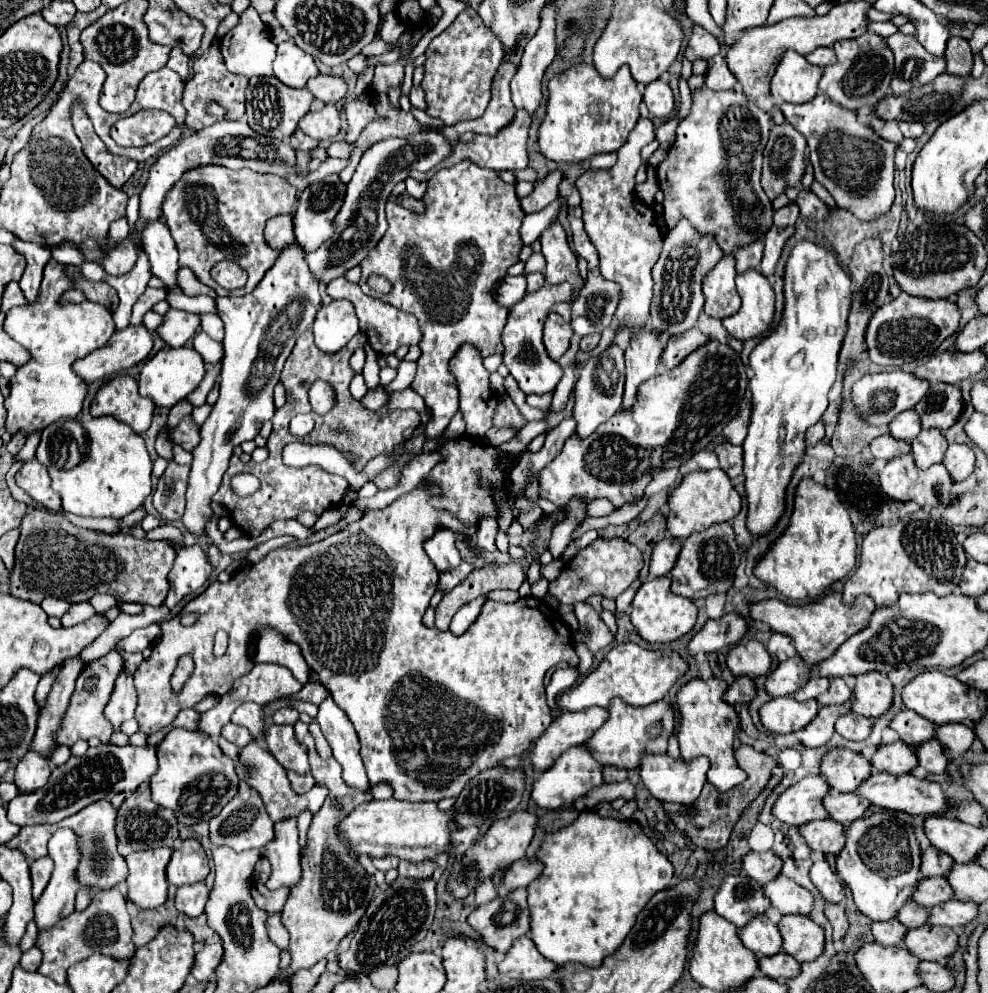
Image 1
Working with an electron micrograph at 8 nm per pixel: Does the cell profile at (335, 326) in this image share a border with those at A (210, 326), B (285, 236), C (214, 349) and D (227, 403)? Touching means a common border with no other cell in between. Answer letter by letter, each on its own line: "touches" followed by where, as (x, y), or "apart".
A: apart
B: apart
C: apart
D: touches (314, 317)

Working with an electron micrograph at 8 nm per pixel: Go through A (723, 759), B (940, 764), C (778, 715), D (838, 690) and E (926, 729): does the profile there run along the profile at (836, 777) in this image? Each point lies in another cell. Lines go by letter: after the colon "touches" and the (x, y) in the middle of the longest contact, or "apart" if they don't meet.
A: apart
B: apart
C: apart
D: apart
E: apart

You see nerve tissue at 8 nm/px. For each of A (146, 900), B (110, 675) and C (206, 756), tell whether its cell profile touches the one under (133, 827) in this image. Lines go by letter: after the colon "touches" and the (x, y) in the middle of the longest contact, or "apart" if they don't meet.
A: touches (153, 848)
B: apart
C: touches (162, 805)

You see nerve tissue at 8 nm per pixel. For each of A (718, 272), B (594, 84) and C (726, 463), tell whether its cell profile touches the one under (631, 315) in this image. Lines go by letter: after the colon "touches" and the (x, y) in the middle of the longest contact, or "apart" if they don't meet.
A: apart
B: touches (629, 134)
C: apart

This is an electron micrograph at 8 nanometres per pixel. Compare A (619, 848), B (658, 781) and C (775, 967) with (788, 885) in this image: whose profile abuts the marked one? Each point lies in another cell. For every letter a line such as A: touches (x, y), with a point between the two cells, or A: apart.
A: apart
B: apart
C: apart

